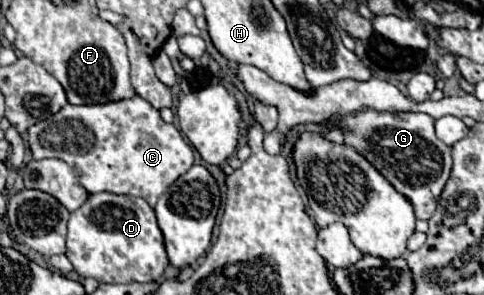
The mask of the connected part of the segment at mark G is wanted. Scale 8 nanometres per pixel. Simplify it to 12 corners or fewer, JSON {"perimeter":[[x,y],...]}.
{"perimeter":[[358,112],[358,148],[430,220],[452,148],[428,114]]}

